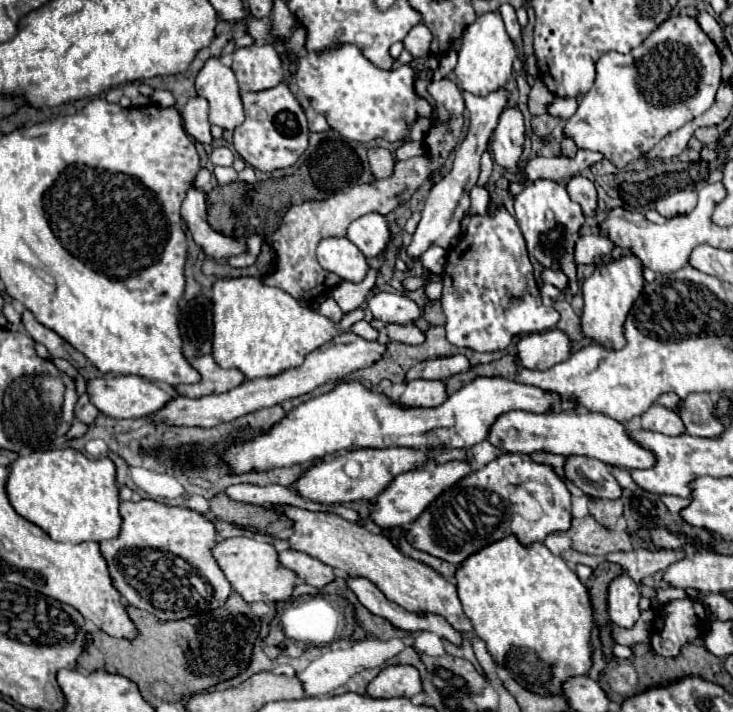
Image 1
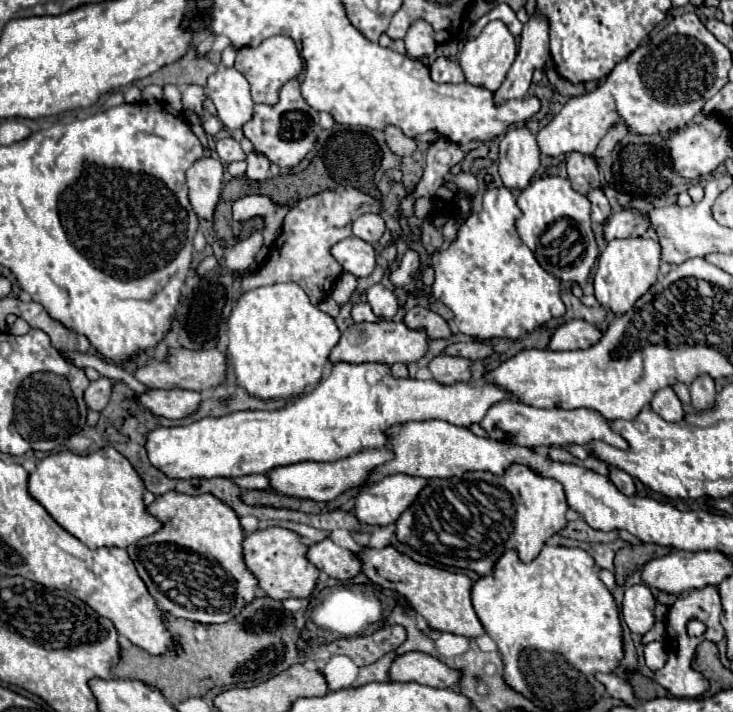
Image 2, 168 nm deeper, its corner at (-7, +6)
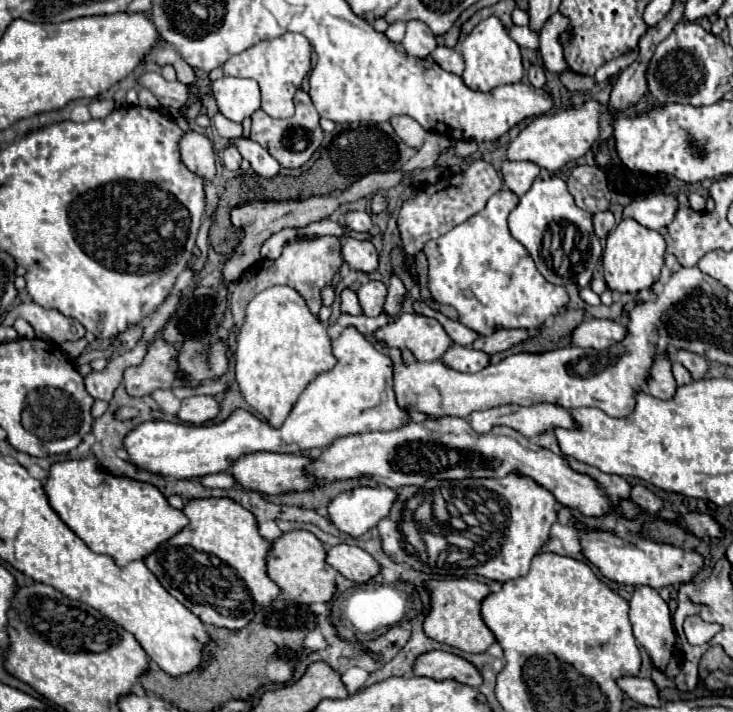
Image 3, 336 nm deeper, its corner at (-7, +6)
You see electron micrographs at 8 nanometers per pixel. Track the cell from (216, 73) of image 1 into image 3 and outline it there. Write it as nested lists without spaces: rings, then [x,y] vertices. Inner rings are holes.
[[[224,76],[212,84],[212,94],[220,114],[232,122],[242,122],[260,108],[260,90],[254,80]]]

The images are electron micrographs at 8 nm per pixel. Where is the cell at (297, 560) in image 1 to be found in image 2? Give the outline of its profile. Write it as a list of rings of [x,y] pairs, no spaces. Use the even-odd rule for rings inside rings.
[[[322,540],[308,546],[306,558],[320,570],[326,572],[330,578],[350,580],[360,572],[360,562],[356,554],[346,548],[336,546],[332,540]]]

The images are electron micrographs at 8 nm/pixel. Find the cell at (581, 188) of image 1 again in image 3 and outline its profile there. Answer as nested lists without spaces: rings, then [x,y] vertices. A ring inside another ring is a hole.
[[[610,210],[594,214],[594,232],[598,238],[606,238],[606,234],[616,226],[616,220]]]

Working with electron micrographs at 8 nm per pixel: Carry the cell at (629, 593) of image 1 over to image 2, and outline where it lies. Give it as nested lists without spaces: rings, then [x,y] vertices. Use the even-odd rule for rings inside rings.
[[[646,584],[628,586],[622,600],[622,618],[634,634],[646,634],[654,626],[654,596]]]

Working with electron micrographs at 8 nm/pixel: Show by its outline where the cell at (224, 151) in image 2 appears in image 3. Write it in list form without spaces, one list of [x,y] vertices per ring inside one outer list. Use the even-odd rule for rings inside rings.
[[[230,144],[230,146],[222,152],[222,164],[224,164],[228,170],[238,170],[238,168],[240,168],[240,162],[242,162],[240,152],[236,150],[234,144]]]

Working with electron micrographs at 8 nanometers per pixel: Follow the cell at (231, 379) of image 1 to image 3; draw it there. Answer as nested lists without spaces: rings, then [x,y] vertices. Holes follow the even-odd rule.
[[[154,338],[148,344],[148,350],[146,350],[146,356],[144,356],[142,364],[130,366],[128,370],[124,370],[122,384],[124,384],[126,392],[130,396],[146,396],[146,394],[152,394],[158,388],[172,388],[178,382],[178,378],[184,376],[182,372],[178,372],[178,366],[176,366],[176,360],[174,360],[176,356],[178,356],[178,350],[172,344],[168,344],[162,338]]]

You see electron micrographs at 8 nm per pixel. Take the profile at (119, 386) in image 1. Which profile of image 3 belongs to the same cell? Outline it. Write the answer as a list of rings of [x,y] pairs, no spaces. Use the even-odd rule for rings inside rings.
[[[190,396],[182,400],[182,408],[178,412],[178,418],[188,424],[206,424],[214,420],[220,412],[220,404],[214,396]]]

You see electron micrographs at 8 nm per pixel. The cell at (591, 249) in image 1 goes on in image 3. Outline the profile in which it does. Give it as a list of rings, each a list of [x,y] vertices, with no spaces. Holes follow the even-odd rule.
[[[656,194],[644,200],[634,200],[624,208],[624,218],[634,218],[646,228],[660,230],[672,222],[680,202],[674,194]]]

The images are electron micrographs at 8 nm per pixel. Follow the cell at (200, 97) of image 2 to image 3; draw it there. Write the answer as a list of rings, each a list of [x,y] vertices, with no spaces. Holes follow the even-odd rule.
[[[144,72],[138,78],[138,86],[150,90],[162,108],[180,108],[188,102],[188,90],[182,82],[164,80],[158,72]]]

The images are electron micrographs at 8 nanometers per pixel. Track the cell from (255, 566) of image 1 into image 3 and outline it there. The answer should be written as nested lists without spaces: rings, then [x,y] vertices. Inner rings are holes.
[[[294,530],[272,544],[272,550],[268,554],[268,574],[284,594],[300,604],[330,602],[336,594],[338,572],[326,562],[326,556],[328,554],[324,544],[312,532]]]

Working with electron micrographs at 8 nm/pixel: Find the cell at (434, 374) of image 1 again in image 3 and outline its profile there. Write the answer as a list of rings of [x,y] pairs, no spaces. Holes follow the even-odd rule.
[[[538,328],[532,330],[498,330],[490,336],[480,336],[472,346],[478,350],[484,350],[486,354],[496,354],[496,352],[504,352],[510,346],[522,344],[528,338],[532,338],[532,334],[538,334]]]

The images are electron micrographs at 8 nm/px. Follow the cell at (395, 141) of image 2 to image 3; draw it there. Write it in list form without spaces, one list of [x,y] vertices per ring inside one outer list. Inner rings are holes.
[[[396,116],[390,120],[392,128],[396,130],[396,134],[412,148],[420,148],[422,142],[424,142],[424,134],[426,130],[414,120],[414,118],[408,118],[408,116]]]

